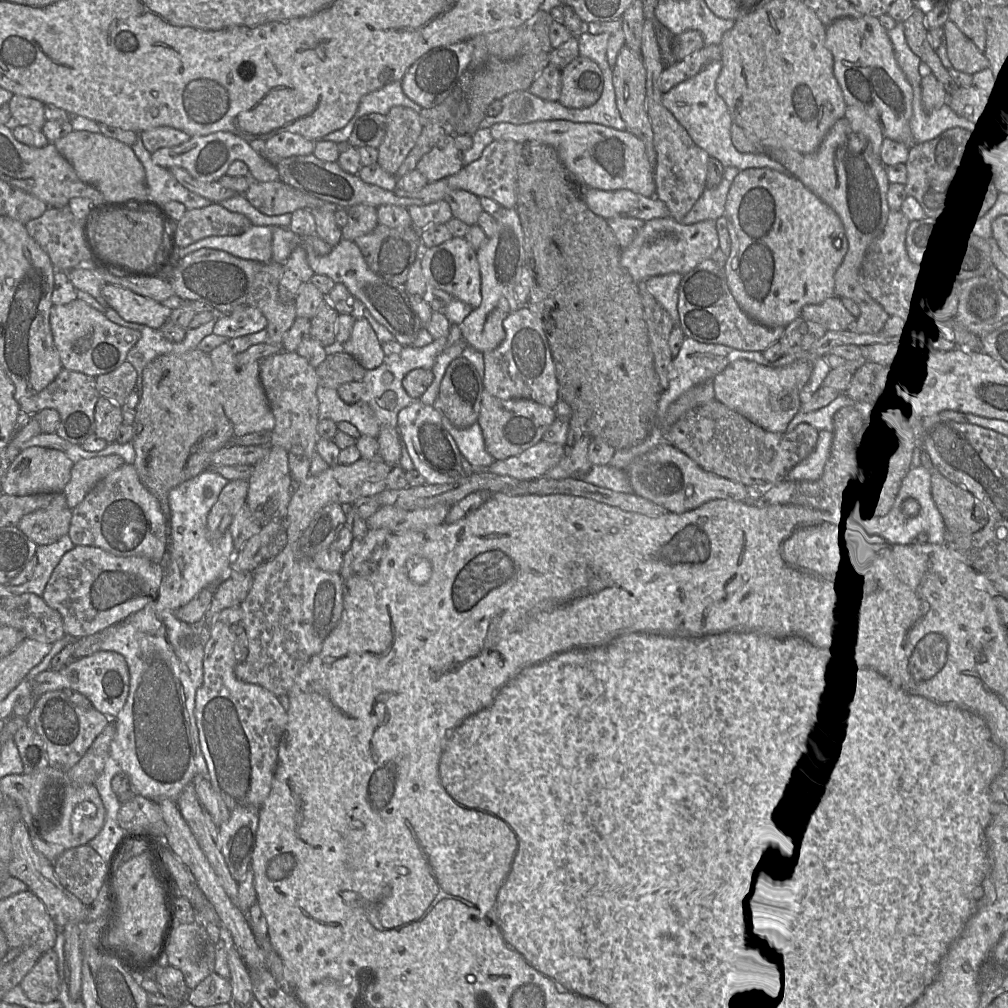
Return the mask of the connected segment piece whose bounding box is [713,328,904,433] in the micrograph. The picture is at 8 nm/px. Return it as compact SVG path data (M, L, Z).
M884 328L875 334L856 334L848 330L827 331L812 346L805 358L789 365L780 367L764 366L747 359L738 359L731 362L713 379L715 399L769 432L787 432L790 422L801 410L801 392L809 382L815 360L826 357L831 349L843 345L884 346L904 344L900 342L900 335L891 335Z

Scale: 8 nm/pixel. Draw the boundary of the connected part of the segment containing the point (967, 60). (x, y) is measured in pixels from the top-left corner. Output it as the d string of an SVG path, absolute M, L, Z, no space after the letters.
M948 19L943 25L946 49L954 69L973 75L990 68L987 57L975 43L968 38L957 25Z

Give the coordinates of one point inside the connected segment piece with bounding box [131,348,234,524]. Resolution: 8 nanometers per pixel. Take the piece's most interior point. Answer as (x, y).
(179, 423)

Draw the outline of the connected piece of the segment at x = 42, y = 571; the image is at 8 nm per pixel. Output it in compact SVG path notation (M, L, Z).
M64 535L57 542L49 545L37 545L35 555L38 563L33 576L21 585L7 584L8 590L14 594L32 593L42 596L54 568L62 556L74 546L69 535Z

